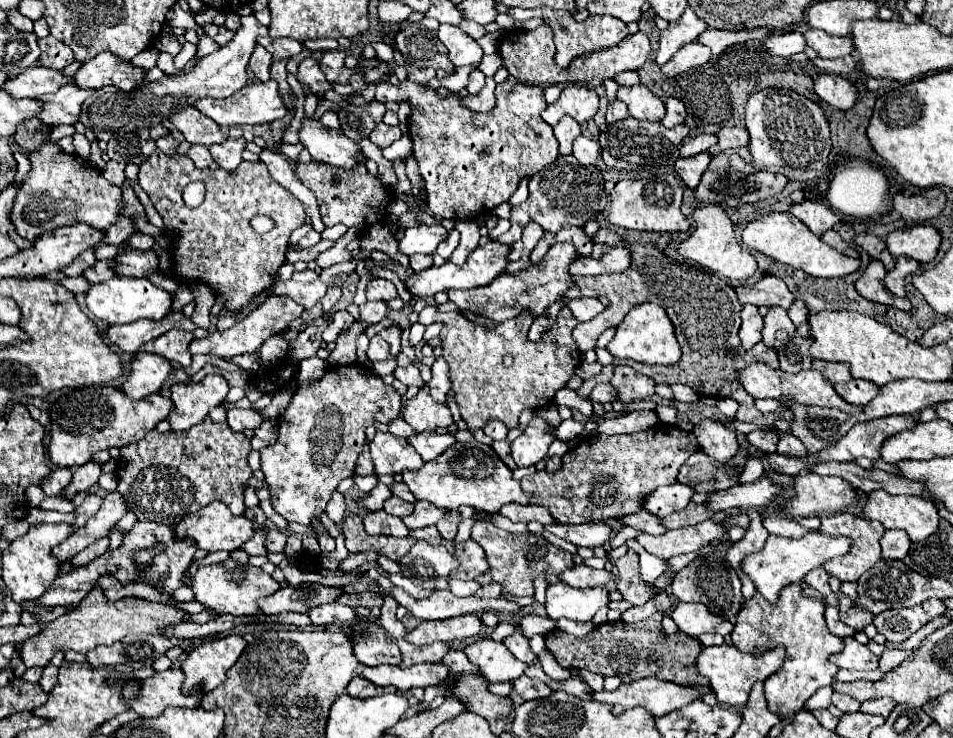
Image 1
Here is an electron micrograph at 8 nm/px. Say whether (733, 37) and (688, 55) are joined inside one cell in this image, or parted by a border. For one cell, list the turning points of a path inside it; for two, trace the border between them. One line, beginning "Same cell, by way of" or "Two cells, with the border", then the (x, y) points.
Two cells, with the border (697, 40), (701, 45), (706, 45), (711, 50), (712, 56)

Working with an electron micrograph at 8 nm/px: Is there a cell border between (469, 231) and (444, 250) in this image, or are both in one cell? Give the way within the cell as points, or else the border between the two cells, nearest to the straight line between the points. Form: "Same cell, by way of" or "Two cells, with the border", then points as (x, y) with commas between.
Two cells, with the border (449, 260), (451, 253), (453, 253), (453, 251), (457, 248), (457, 245), (460, 241), (460, 233), (459, 231), (457, 231), (456, 228)

